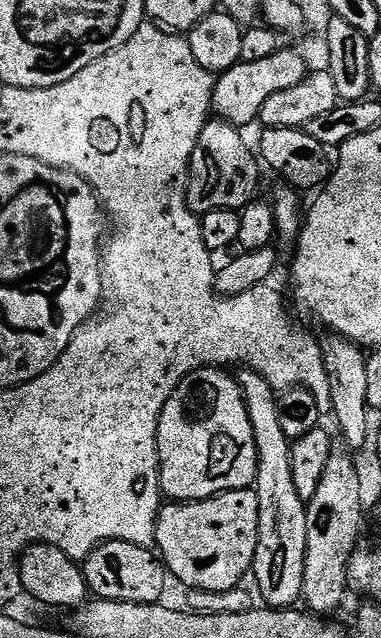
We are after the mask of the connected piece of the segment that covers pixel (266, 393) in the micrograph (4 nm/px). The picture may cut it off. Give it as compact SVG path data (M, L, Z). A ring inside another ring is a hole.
M244 368L238 369L236 371L235 374L235 379L237 381L238 387L242 392L242 396L243 396L243 400L246 402L246 408L247 408L247 414L250 417L251 420L251 428L254 429L254 438L255 438L255 448L257 449L257 454L258 454L258 466L257 466L257 480L255 483L255 489L257 492L257 499L259 500L259 540L257 541L257 551L255 552L255 560L253 561L253 568L251 571L251 578L254 578L255 581L257 581L257 590L256 593L259 595L260 598L260 594L261 593L261 598L264 603L264 605L266 607L269 608L293 608L296 607L298 605L298 603L300 603L302 601L302 596L301 593L303 592L303 568L305 567L305 553L307 552L307 512L305 511L305 507L307 505L307 503L305 501L303 501L303 499L299 496L299 492L295 492L295 482L293 480L291 480L291 440L290 438L287 436L287 432L283 432L283 428L281 427L281 425L279 424L279 408L277 407L277 400L279 397L278 391L273 390L271 388L271 384L267 384L267 380L263 380L263 376L259 376L258 374L256 374L254 372L254 370L246 370Z

